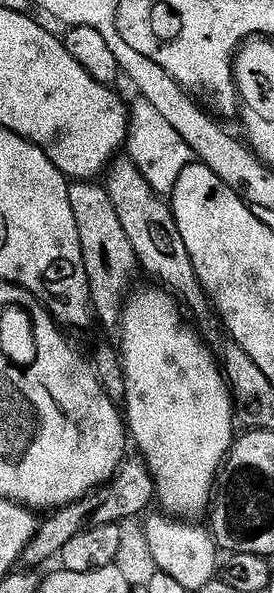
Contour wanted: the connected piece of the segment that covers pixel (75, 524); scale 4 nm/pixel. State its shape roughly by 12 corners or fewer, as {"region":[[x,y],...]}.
{"region":[[138,456],[50,511],[22,561],[38,567],[77,532],[142,515],[155,482]]}

